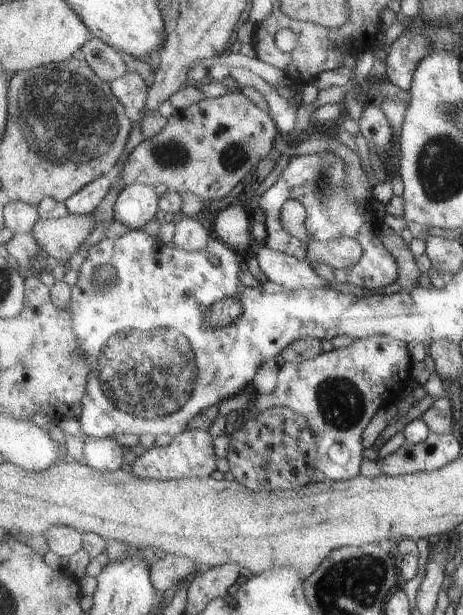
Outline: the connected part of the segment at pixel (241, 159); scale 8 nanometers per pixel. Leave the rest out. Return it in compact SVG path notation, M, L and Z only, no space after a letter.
M242 92L208 98L178 110L167 126L133 149L122 169L124 187L143 183L175 187L180 193L192 192L204 199L226 197L254 167L274 150L277 125L270 111L260 109Z

